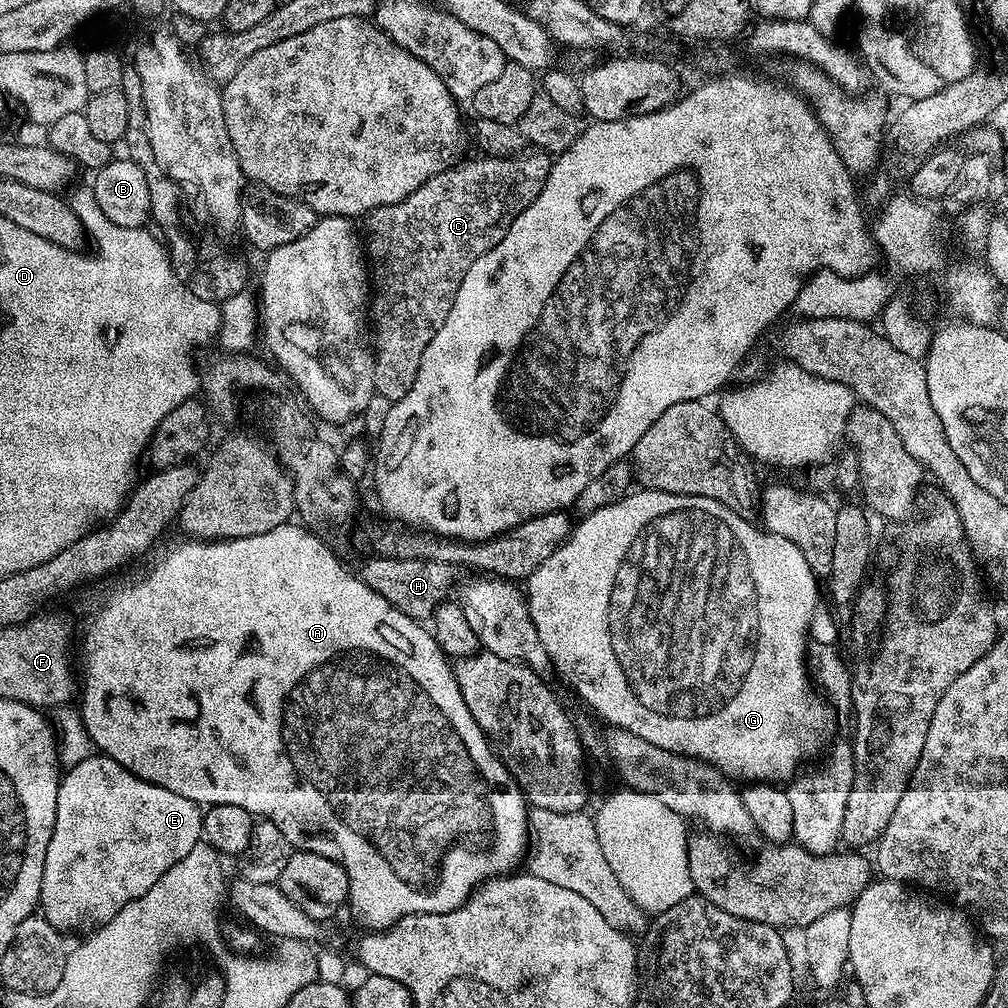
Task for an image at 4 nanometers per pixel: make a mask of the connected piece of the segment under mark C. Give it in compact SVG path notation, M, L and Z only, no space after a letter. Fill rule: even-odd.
M532 150L527 154L510 157L494 157L484 154L479 158L481 160L465 159L452 168L442 170L442 174L434 174L434 178L430 178L422 186L418 186L418 190L414 190L414 194L402 198L402 202L378 206L363 217L362 236L366 241L366 260L370 265L370 328L373 333L376 331L372 357L374 386L376 393L385 395L393 402L406 398L406 394L410 394L410 386L414 386L414 378L418 378L418 362L422 362L422 354L426 350L430 338L434 338L434 334L438 334L442 322L446 322L446 314L450 314L450 306L454 306L454 298L458 294L458 286L462 282L466 270L470 270L470 266L474 266L474 262L478 262L478 258L482 258L482 254L486 254L494 246L498 246L498 242L502 242L506 230L510 230L514 218L518 218L518 214L522 214L522 210L526 210L526 206L530 206L530 202L534 202L534 198L538 198L538 194L542 194L542 186L546 186L546 178L550 174L553 161L553 157L543 150Z

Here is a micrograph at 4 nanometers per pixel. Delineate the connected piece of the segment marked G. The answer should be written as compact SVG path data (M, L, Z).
M651 490L639 491L633 491L631 494L624 495L618 502L614 502L610 506L602 506L602 510L589 511L587 513L588 517L581 524L579 521L573 527L572 535L569 536L568 541L558 550L554 550L554 554L550 554L550 558L546 558L546 562L542 562L542 566L538 566L526 579L526 585L528 585L528 588L526 587L526 597L530 617L533 618L534 630L538 630L538 638L542 638L542 646L546 646L546 654L551 667L554 669L554 672L556 668L557 674L566 683L573 684L576 687L577 694L612 728L624 728L638 738L646 738L646 742L654 742L654 746L662 746L662 750L677 752L679 756L694 756L697 760L702 760L704 763L712 765L713 768L716 768L719 772L724 773L725 776L736 782L784 782L780 780L788 779L788 781L791 781L801 767L801 765L799 766L800 756L814 755L820 748L820 735L828 728L828 712L824 709L825 701L823 699L820 701L812 693L814 684L810 679L810 668L805 659L807 627L810 623L810 618L817 615L818 612L818 608L812 600L812 593L818 589L818 582L816 582L818 580L817 573L812 571L810 562L806 562L802 550L798 550L798 546L794 542L790 542L790 538L782 538L778 534L767 531L760 526L755 528L748 521L751 519L745 518L741 513L730 511L726 506L722 506L710 498L687 496L686 494L670 494L669 492L653 492Z

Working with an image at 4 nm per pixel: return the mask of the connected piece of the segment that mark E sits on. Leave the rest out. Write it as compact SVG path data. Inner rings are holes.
M103 754L88 756L86 762L78 762L78 766L67 769L60 777L54 830L50 834L50 846L46 846L46 862L42 870L39 911L46 918L46 922L50 922L50 926L54 926L62 934L76 932L79 928L88 928L87 930L101 928L114 918L114 914L118 914L118 910L122 910L122 906L134 902L134 898L142 898L142 894L146 894L146 890L150 890L150 886L154 886L154 882L158 882L158 878L162 878L162 874L166 874L166 870L170 870L174 862L182 862L182 858L186 858L190 850L197 848L201 843L203 831L204 818L201 805L194 803L190 798L182 798L182 794L174 794L174 790L166 790L162 786L138 778L133 772L114 762L114 758Z

